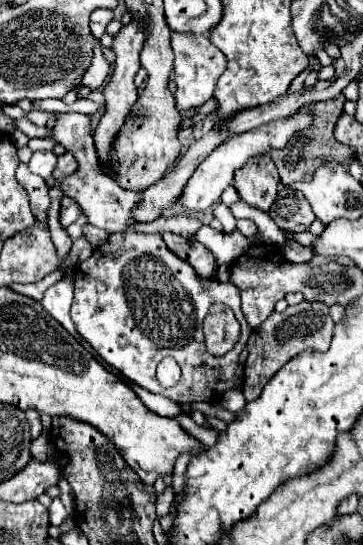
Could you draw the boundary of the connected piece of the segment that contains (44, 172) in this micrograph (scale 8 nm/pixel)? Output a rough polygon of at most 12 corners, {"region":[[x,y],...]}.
{"region":[[35,151],[29,169],[45,179],[53,173],[57,155]]}

